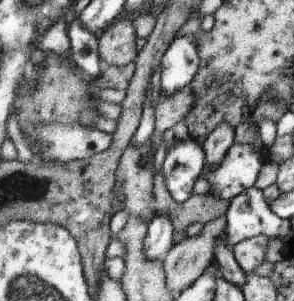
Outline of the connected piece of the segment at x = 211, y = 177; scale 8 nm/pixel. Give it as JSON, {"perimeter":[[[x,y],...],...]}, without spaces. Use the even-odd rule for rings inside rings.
{"perimeter":[[[235,143],[221,162],[220,167],[203,169],[201,178],[210,185],[207,194],[222,201],[232,201],[243,191],[255,186],[259,172],[270,162],[269,148],[263,143]]]}

